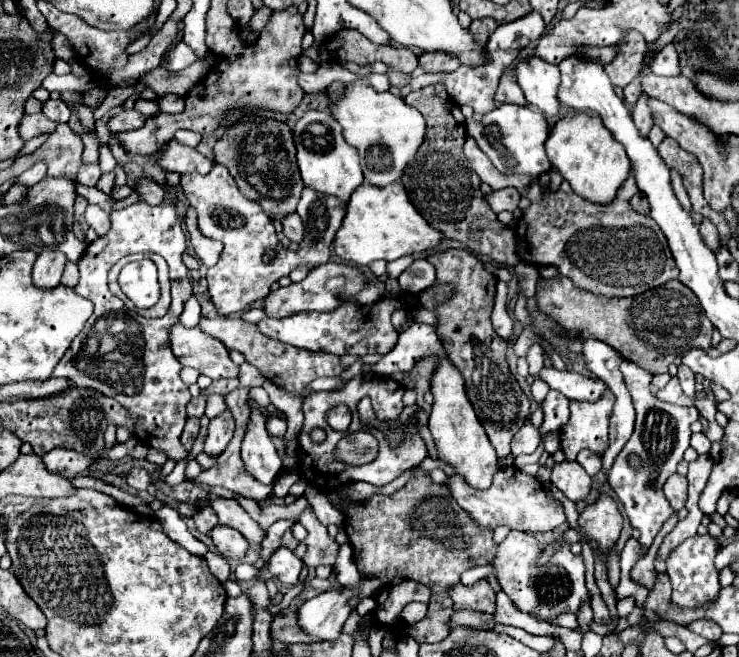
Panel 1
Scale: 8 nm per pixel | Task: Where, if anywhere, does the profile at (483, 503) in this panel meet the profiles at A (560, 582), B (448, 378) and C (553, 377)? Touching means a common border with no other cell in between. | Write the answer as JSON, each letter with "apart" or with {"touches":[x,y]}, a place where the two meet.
{"A":{"touches":[523,531]},"B":{"touches":[476,487]},"C":"apart"}

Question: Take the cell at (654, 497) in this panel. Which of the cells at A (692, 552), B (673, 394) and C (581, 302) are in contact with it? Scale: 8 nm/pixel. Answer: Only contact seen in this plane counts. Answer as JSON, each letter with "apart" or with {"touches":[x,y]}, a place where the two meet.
{"A":"apart","B":{"touches":[672,403]},"C":{"touches":[639,366]}}

